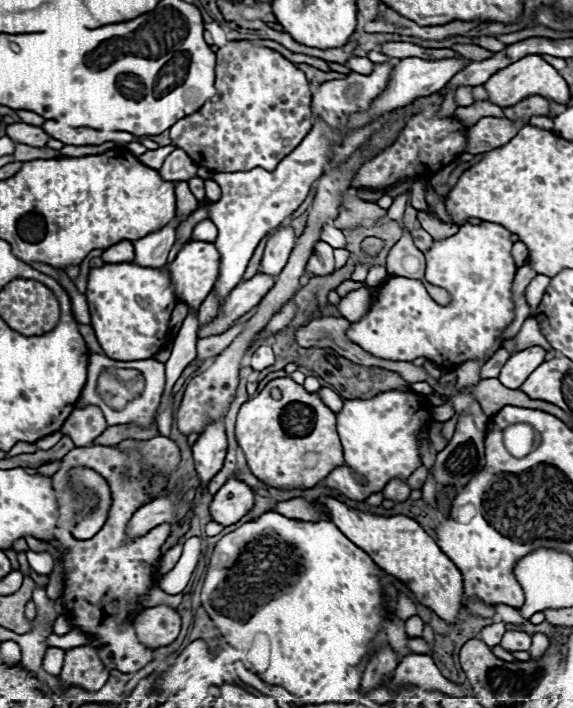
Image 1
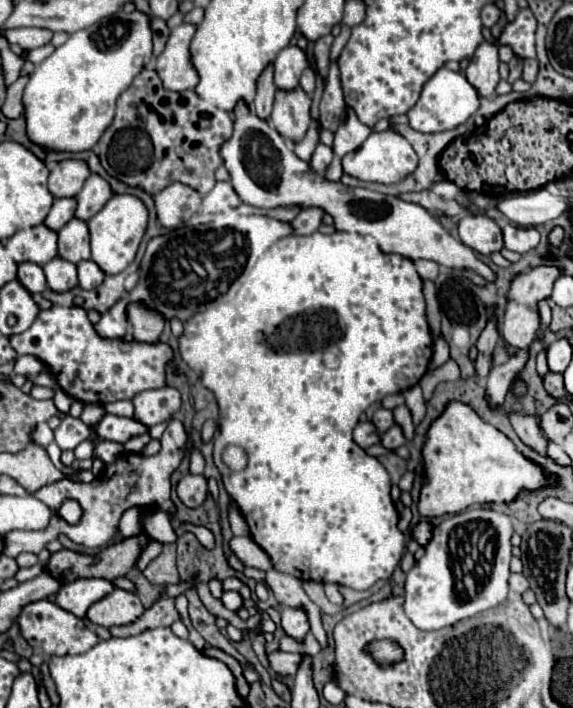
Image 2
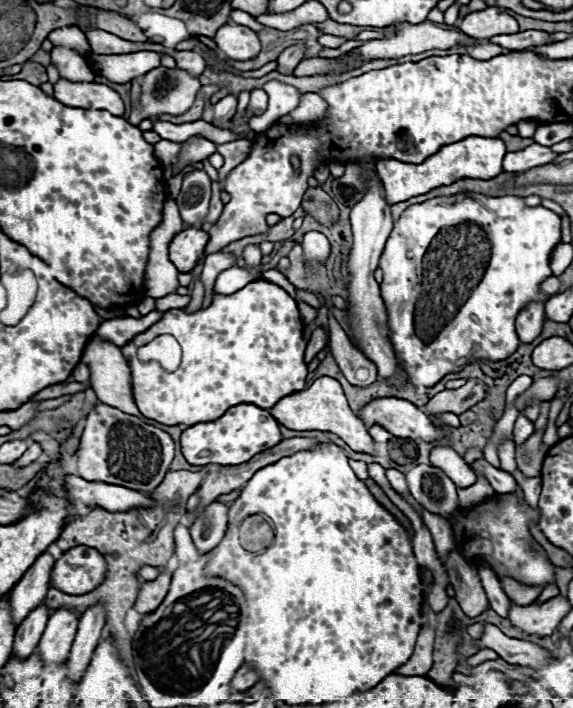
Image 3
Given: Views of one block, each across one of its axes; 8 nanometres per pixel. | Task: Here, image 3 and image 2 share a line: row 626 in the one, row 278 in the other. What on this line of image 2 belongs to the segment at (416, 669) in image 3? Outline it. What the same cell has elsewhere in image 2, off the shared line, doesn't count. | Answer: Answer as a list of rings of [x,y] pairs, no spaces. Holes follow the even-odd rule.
[[[416,260],[414,266],[422,280],[434,280],[438,276],[438,264],[432,260]]]

